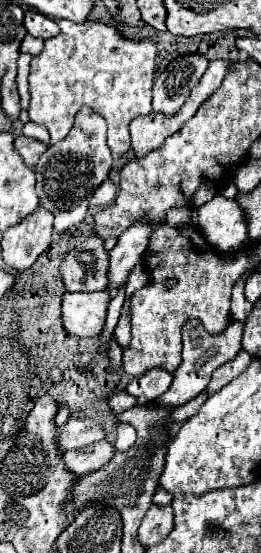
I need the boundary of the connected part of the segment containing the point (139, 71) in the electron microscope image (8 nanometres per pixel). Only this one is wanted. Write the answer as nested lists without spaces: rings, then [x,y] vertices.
[[[59,20],[59,28],[61,32],[49,40],[45,40],[45,48],[41,54],[33,56],[31,60],[31,74],[29,74],[29,90],[31,90],[31,106],[29,106],[29,116],[31,116],[31,122],[35,124],[41,124],[49,130],[51,134],[51,144],[57,144],[59,140],[63,140],[69,130],[71,130],[71,124],[73,124],[73,118],[75,114],[83,108],[83,106],[89,106],[91,110],[95,110],[97,114],[101,114],[107,122],[107,144],[109,148],[113,150],[113,154],[125,154],[129,148],[131,148],[131,140],[129,140],[129,122],[141,114],[149,114],[151,112],[151,84],[153,84],[153,78],[155,78],[155,56],[157,56],[157,48],[151,40],[143,40],[143,42],[135,42],[135,40],[127,40],[127,38],[121,38],[117,28],[113,26],[107,26],[103,22],[93,22],[93,20],[87,20],[85,24],[73,24],[71,20]]]

